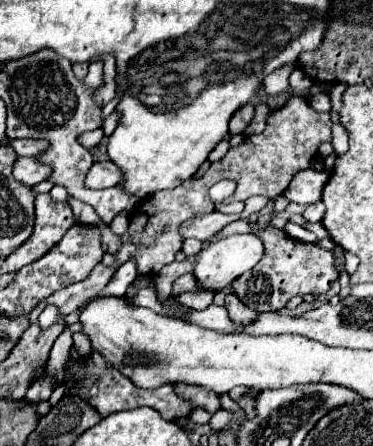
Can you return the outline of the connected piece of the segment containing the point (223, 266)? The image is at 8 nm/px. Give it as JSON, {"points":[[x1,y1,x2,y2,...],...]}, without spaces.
{"points":[[246,233,246,235,230,235,230,237,222,237,218,239,216,243,212,243,210,247,202,249,200,251,200,259,196,263,196,269,194,269,194,277,198,279,198,283,204,287,204,289,210,289,210,291,220,291,224,287,228,287,236,277,240,277,242,273,250,271,264,255,264,245,262,241,252,235,252,233]]}

